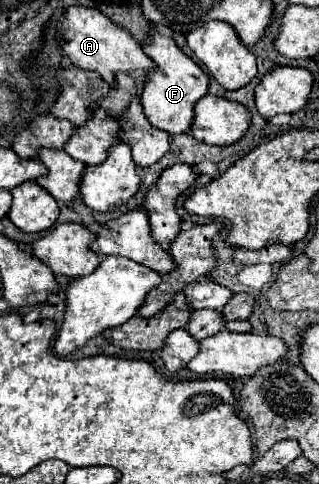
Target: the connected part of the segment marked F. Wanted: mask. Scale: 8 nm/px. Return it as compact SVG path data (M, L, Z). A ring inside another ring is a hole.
M157 28L151 30L151 40L149 44L143 44L143 50L157 64L157 68L147 74L147 84L141 92L145 116L153 126L165 130L171 136L191 132L195 104L209 92L209 76L189 56L185 56L171 38L159 34Z

